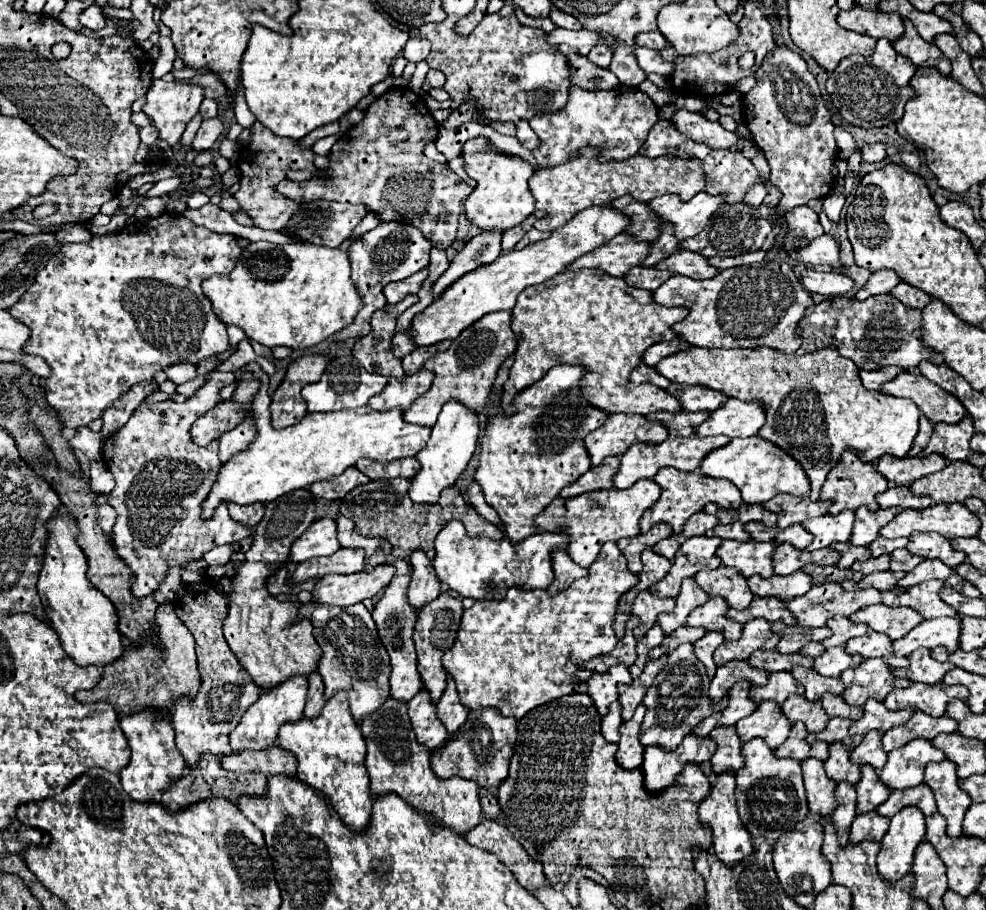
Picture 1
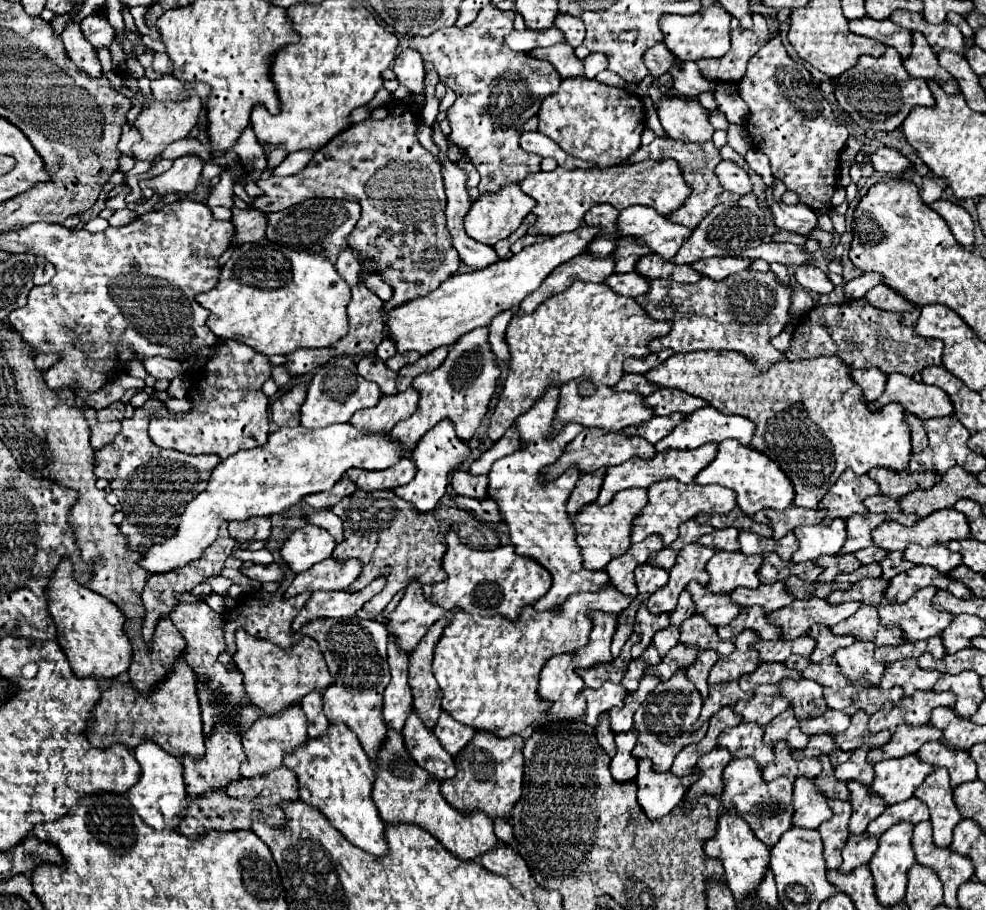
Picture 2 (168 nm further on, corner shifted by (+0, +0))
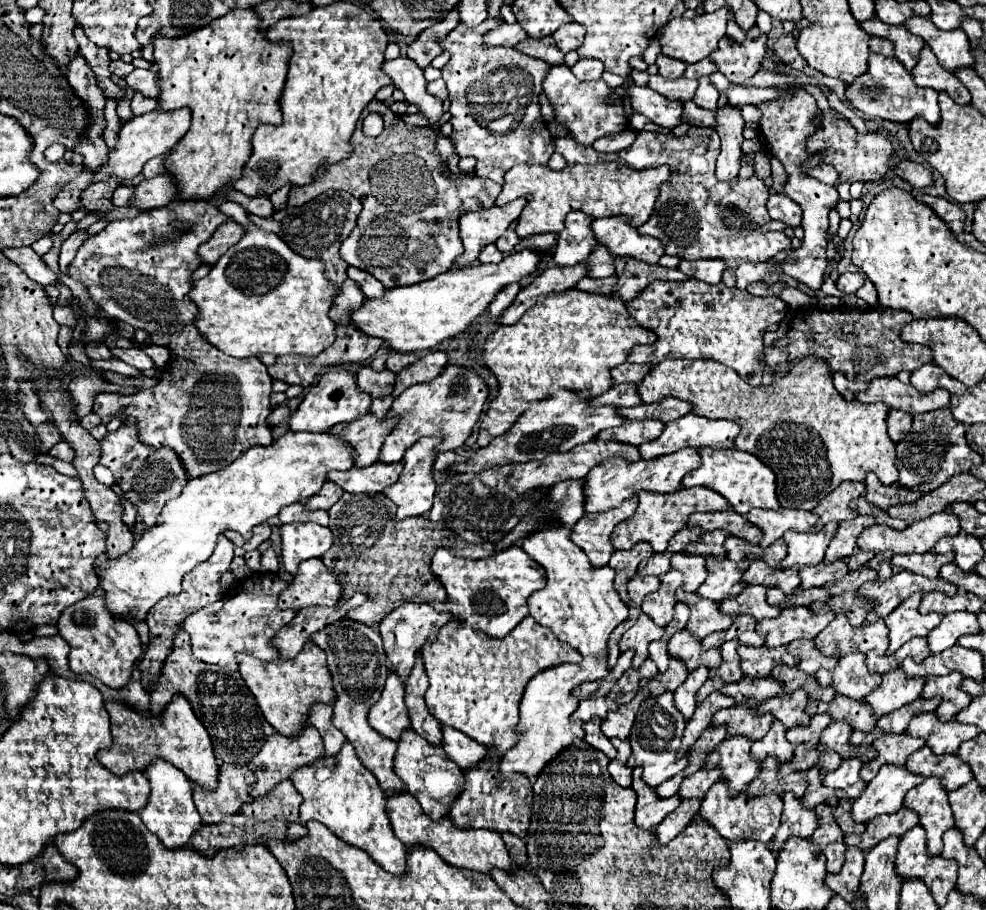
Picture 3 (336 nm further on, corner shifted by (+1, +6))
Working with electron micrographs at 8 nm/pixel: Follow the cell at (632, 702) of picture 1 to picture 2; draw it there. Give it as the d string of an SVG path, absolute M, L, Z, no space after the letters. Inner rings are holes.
M631 701L631 703L625 703L621 709L611 709L609 711L609 719L611 719L611 729L615 733L625 733L625 731L631 731L633 729L633 715L637 711L639 703Z

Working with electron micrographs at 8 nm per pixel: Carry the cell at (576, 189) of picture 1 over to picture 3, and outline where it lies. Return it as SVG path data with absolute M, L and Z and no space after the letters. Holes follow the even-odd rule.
M612 163L596 165L566 165L560 171L554 171L546 165L516 165L504 175L502 193L496 199L496 205L504 205L520 195L532 195L532 201L524 207L516 233L518 237L528 237L534 233L560 233L564 229L566 215L570 209L580 209L594 219L610 215L630 215L640 227L654 213L654 203L660 195L660 185L670 179L670 167L660 165L652 169L632 169Z

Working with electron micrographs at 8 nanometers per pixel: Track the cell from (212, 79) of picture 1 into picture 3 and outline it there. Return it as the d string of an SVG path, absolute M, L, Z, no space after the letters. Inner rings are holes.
M134 69L128 77L124 77L126 83L134 89L140 91L144 97L158 99L160 97L160 85L158 85L158 73L148 71L148 69Z

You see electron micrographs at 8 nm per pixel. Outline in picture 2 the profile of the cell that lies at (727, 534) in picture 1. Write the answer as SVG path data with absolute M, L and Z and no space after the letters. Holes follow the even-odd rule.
M721 529L721 531L713 531L711 537L711 545L715 549L721 549L721 551L737 551L739 549L739 543L737 543L737 535L739 531L737 529Z

